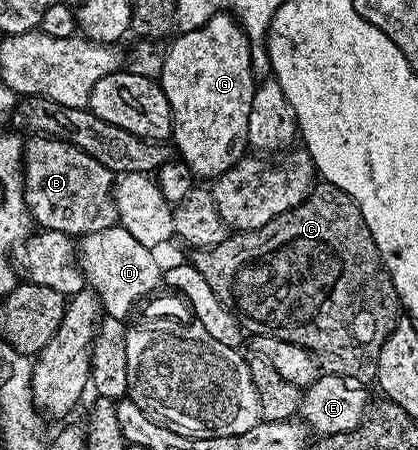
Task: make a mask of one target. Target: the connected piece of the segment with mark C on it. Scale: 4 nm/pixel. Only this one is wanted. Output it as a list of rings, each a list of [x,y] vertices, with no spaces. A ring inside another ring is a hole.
[[[320,181],[307,195],[307,199],[301,204],[297,204],[297,208],[269,220],[269,224],[265,224],[256,230],[232,233],[221,244],[206,248],[195,248],[190,251],[190,254],[190,266],[197,268],[197,272],[201,272],[201,276],[205,276],[205,284],[209,284],[209,288],[213,288],[213,292],[219,297],[221,304],[225,304],[225,308],[233,312],[233,316],[248,335],[268,334],[277,340],[301,344],[301,348],[305,348],[319,359],[319,365],[326,373],[336,374],[342,378],[354,380],[359,384],[367,384],[370,378],[372,381],[378,375],[379,353],[385,344],[385,340],[400,321],[401,303],[399,293],[395,291],[393,280],[381,260],[377,244],[365,224],[365,216],[361,216],[361,208],[357,208],[355,201],[345,192],[341,192],[341,188],[332,186],[330,182]]]

